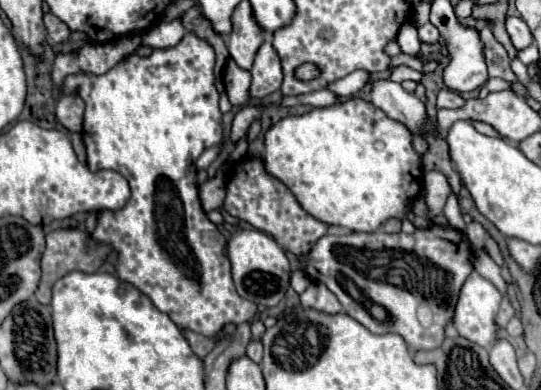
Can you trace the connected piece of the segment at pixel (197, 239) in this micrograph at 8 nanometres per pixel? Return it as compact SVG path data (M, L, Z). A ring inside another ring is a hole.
M186 33L176 47L152 49L148 57L132 53L104 75L68 75L62 83L62 93L74 93L86 103L82 137L88 151L88 167L92 171L118 171L132 189L132 197L124 209L116 213L100 212L98 225L91 234L96 241L110 243L118 249L118 277L148 295L178 327L192 329L208 339L214 339L228 323L250 323L256 315L256 305L248 303L248 299L240 299L236 293L230 261L224 255L226 241L202 211L196 187L194 161L204 149L222 141L222 113L214 87L214 49L210 43L196 33Z

